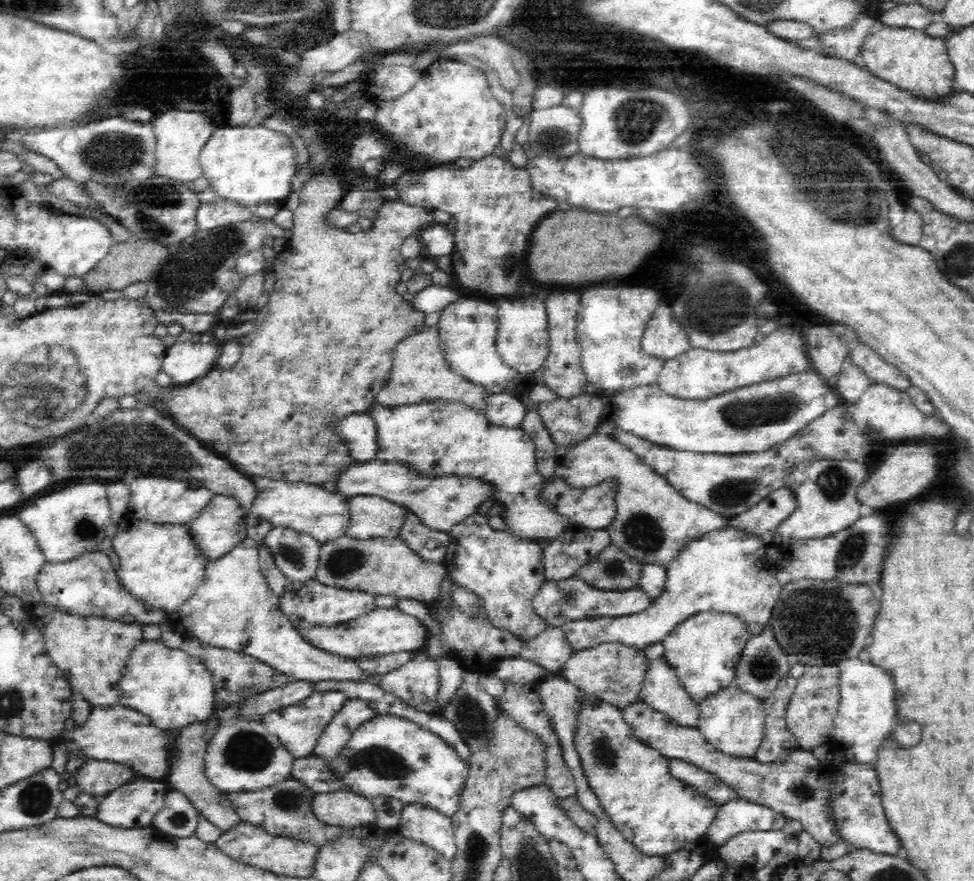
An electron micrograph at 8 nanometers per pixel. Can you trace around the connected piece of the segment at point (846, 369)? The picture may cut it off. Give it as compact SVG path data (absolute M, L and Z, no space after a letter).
M849 357L842 359L836 380L834 380L834 388L838 394L842 396L843 402L853 404L855 406L860 402L860 398L868 390L872 382L864 376L859 368L849 363Z

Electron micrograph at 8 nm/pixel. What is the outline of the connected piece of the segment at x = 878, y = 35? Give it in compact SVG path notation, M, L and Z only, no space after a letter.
M881 22L870 27L860 39L855 58L880 78L912 90L919 96L936 96L953 90L950 84L951 64L942 38L929 36L925 31L910 26Z

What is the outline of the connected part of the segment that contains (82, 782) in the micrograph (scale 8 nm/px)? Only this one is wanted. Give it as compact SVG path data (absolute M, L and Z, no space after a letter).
M82 761L76 772L65 780L84 792L104 795L115 786L136 775L136 765L126 761Z

